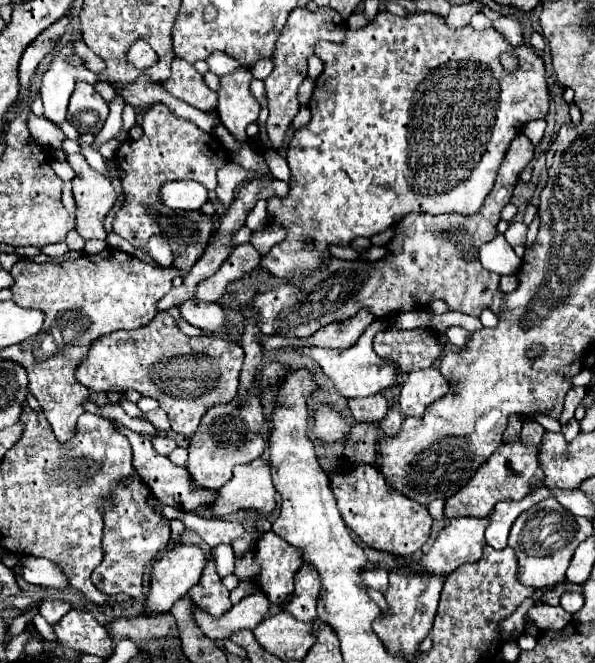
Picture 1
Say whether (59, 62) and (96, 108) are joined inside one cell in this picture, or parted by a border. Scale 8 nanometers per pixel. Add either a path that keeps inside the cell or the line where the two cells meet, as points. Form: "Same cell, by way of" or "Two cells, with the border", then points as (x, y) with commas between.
Two cells, with the border (67, 120), (67, 109), (69, 99), (70, 96), (74, 93), (76, 82), (78, 80), (83, 80), (88, 84), (95, 85)

